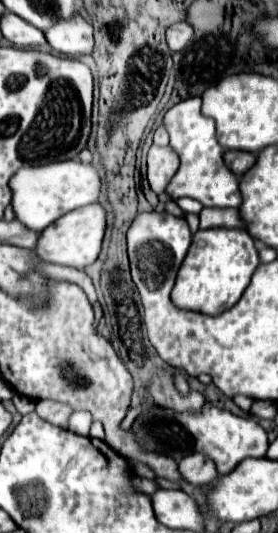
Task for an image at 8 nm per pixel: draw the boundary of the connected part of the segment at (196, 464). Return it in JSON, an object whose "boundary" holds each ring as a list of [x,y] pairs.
{"boundary":[[[190,453],[180,461],[180,473],[192,485],[210,485],[220,473],[216,471],[214,461],[202,453]]]}

